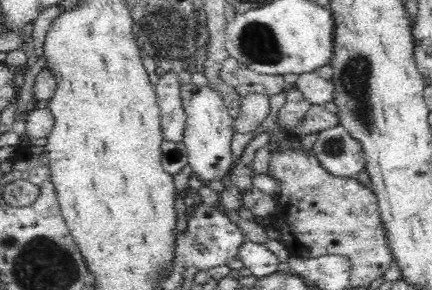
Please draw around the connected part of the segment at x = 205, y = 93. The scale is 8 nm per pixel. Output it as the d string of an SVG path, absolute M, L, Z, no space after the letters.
M189 83L181 85L181 98L187 115L184 145L189 155L189 165L193 174L202 183L212 183L224 179L234 165L234 155L230 149L234 135L235 119L229 114L228 106L220 94L212 90L212 85L197 87Z

